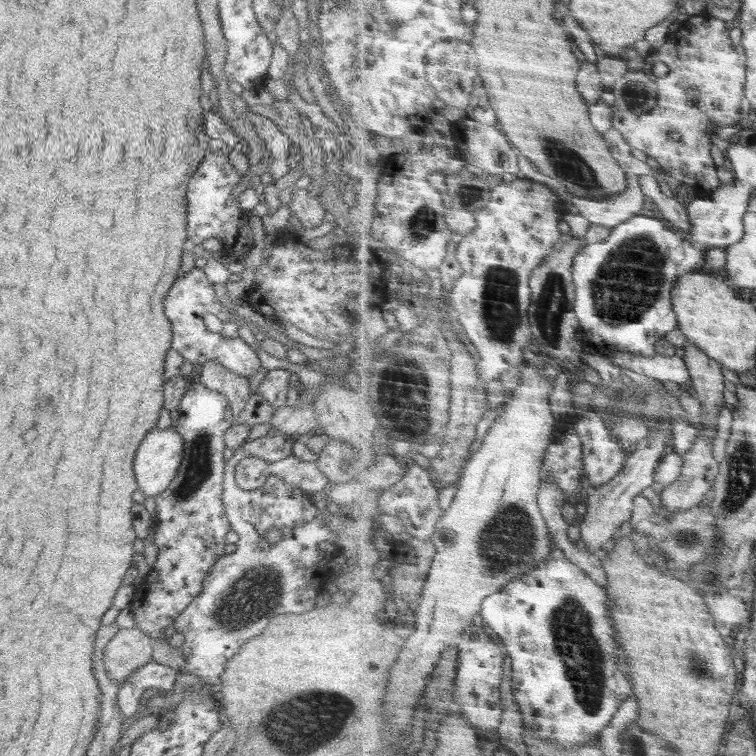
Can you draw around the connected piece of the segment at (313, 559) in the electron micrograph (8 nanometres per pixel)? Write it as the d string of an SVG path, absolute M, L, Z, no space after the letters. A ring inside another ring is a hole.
M265 435L242 443L242 446L235 449L233 456L225 461L222 498L226 518L231 529L239 536L236 542L237 548L231 555L224 554L214 562L212 569L208 571L208 576L202 581L200 594L186 606L172 624L171 629L184 636L181 652L186 660L186 671L202 678L213 690L220 685L220 674L224 672L226 662L238 654L240 646L246 640L262 634L266 624L276 614L286 614L286 612L302 614L312 610L316 606L316 600L325 600L318 596L318 592L324 592L324 587L329 583L329 577L339 567L343 567L343 555L337 543L339 537L335 523L327 521L324 517L316 497L302 489L285 484L278 477L268 477L268 480L256 490L242 490L236 484L234 471L240 459L258 457L270 462L282 460L291 455L294 443L293 437ZM270 528L276 528L282 534L281 539L274 544L270 544L266 539Z

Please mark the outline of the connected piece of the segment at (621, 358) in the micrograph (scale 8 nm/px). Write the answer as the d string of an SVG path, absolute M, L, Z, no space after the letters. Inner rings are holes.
M618 352L616 356L612 354L612 357L614 360L618 360L616 364L622 369L628 368L637 373L653 377L658 381L670 380L680 385L690 384L692 388L695 388L685 357L661 354L648 357L626 352Z

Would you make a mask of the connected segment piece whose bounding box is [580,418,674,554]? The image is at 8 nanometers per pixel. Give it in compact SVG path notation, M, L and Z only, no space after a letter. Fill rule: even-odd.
M671 418L664 420L664 422L654 422L651 427L654 431L646 440L649 445L644 444L635 449L630 459L628 459L626 467L622 469L622 472L614 480L598 489L593 487L592 490L588 490L590 508L584 520L580 523L580 529L582 541L586 544L588 550L594 554L602 554L612 537L621 532L624 524L629 525L632 512L634 512L636 496L644 494L644 491L654 484L660 461L669 452L674 451L672 449L674 428Z

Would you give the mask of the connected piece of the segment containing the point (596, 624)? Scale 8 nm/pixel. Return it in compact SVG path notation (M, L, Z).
M554 536L551 538L550 560L540 562L532 573L516 578L506 588L488 597L480 614L484 622L501 636L508 655L512 657L514 694L526 714L525 728L556 742L556 746L564 746L563 750L579 750L586 742L598 740L600 732L614 720L614 714L632 692L632 681L620 672L616 660L618 640L610 616L611 599L607 590L564 554Z

